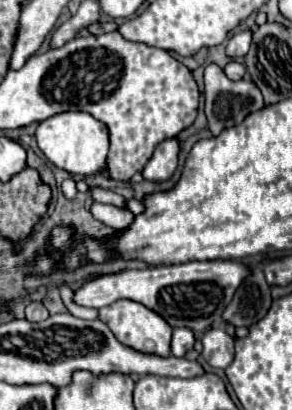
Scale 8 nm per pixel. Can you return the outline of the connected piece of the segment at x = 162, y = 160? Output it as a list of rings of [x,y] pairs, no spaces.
[[[179,137],[161,141],[151,159],[143,169],[143,177],[149,181],[165,181],[177,169],[177,155],[179,155]]]

